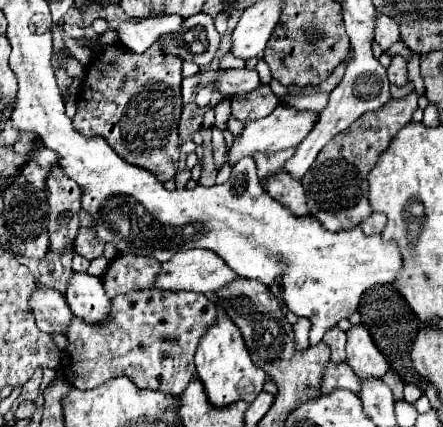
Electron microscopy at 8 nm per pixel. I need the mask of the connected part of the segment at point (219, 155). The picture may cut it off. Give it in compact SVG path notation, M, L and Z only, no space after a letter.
M216 135L216 147L214 147L214 163L216 163L216 169L222 169L226 161L226 141L222 135Z

